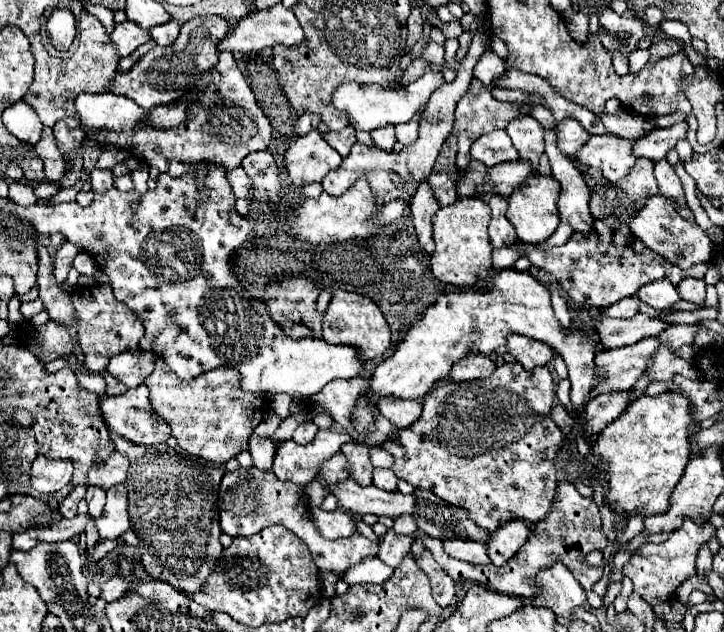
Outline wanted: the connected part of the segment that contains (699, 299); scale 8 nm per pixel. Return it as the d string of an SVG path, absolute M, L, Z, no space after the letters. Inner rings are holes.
M683 278L681 284L677 286L679 296L685 302L693 302L693 304L703 304L705 302L705 282L697 280L697 278Z

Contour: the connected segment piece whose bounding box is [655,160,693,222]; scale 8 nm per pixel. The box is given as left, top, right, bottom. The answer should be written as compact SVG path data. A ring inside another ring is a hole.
M667 160L655 162L655 178L657 178L657 184L659 184L659 194L667 200L673 200L675 210L679 212L679 216L683 216L683 220L693 222L693 212L687 206L685 192L681 188L679 176L673 172L673 168L667 164Z

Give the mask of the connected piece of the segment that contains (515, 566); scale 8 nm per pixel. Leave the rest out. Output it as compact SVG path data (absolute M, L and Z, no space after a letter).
M559 480L559 490L557 490L557 496L553 500L551 512L533 526L527 542L503 566L467 564L463 560L455 560L455 558L447 556L443 552L443 544L439 544L439 538L425 536L423 538L423 544L425 544L425 548L431 550L433 558L439 562L439 566L451 578L455 578L455 580L475 580L475 582L485 584L487 588L497 590L497 592L507 594L507 596L525 596L525 598L531 598L535 594L535 584L533 584L535 574L539 570L543 570L543 568L549 568L555 562L563 562L575 574L575 578L581 582L581 586L585 590L591 590L593 584L601 580L603 568L591 568L591 566L587 566L585 564L585 554L589 550L593 550L593 548L597 548L597 550L605 548L607 546L607 538L601 532L601 518L599 518L597 504L591 498L583 498L575 490L575 486L571 482Z

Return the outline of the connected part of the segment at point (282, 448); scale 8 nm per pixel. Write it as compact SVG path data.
M319 430L315 440L307 446L295 444L293 440L285 440L277 448L273 474L279 480L289 480L293 484L305 486L317 476L319 466L327 458L337 454L347 440L351 440L351 436L337 434L333 430Z

